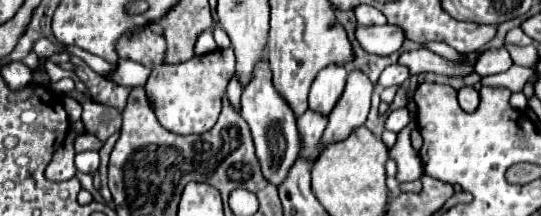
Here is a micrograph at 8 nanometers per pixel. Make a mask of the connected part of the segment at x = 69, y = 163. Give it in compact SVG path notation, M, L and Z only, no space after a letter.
M69 131L69 135L67 135L63 147L55 153L53 161L49 163L49 167L47 167L47 171L45 171L47 179L51 179L51 181L67 181L67 179L71 179L71 177L75 175L75 171L77 171L75 165L73 165L73 157L75 157L73 139L75 139L75 137L77 137L77 133Z

